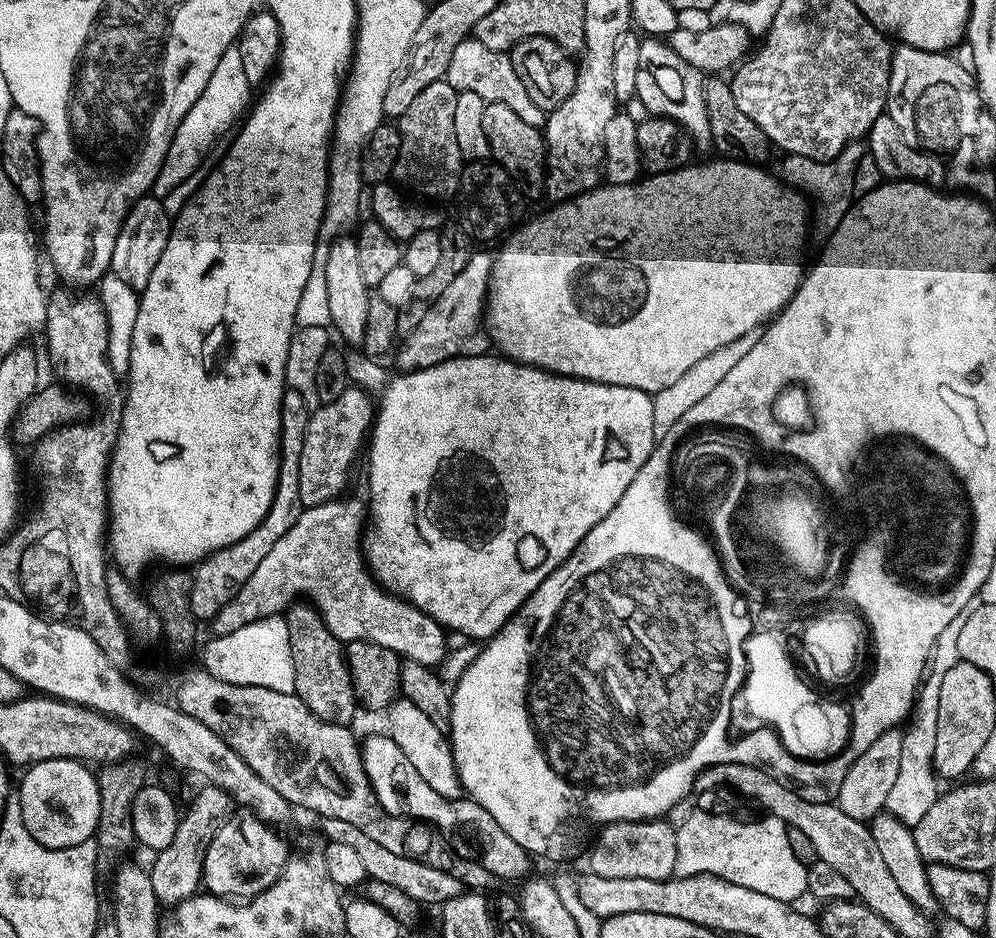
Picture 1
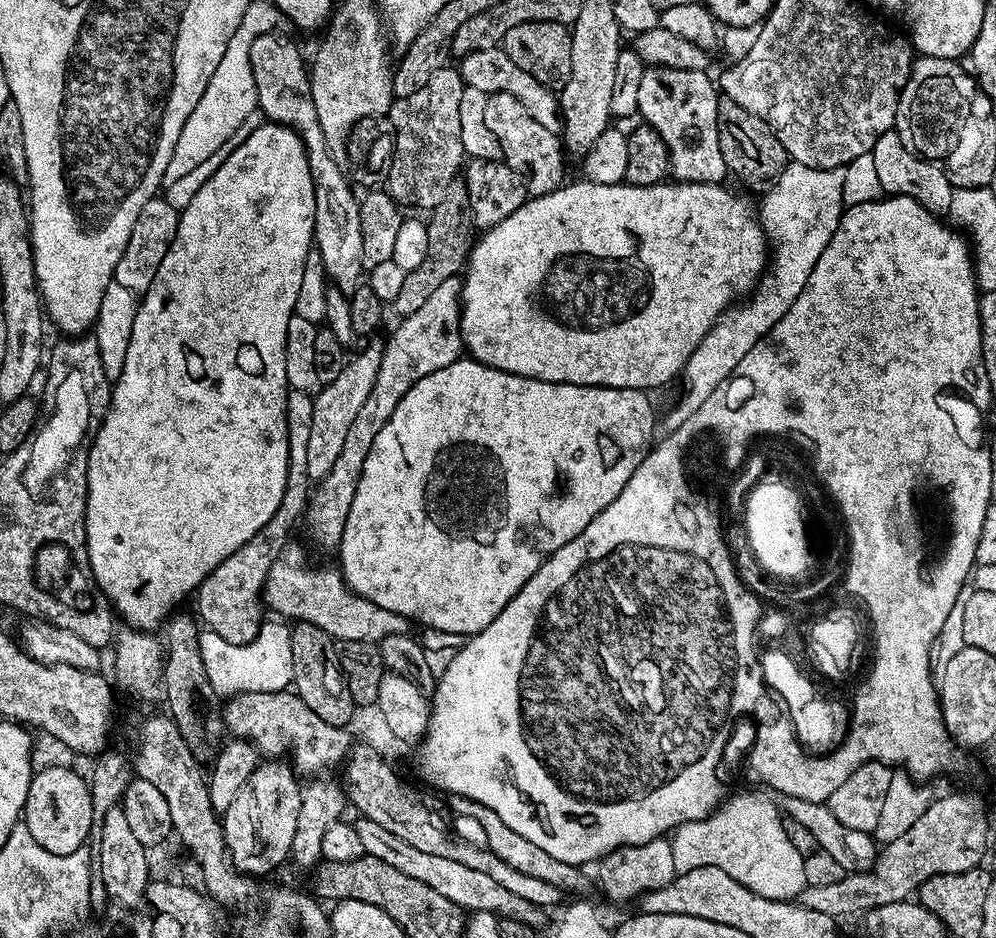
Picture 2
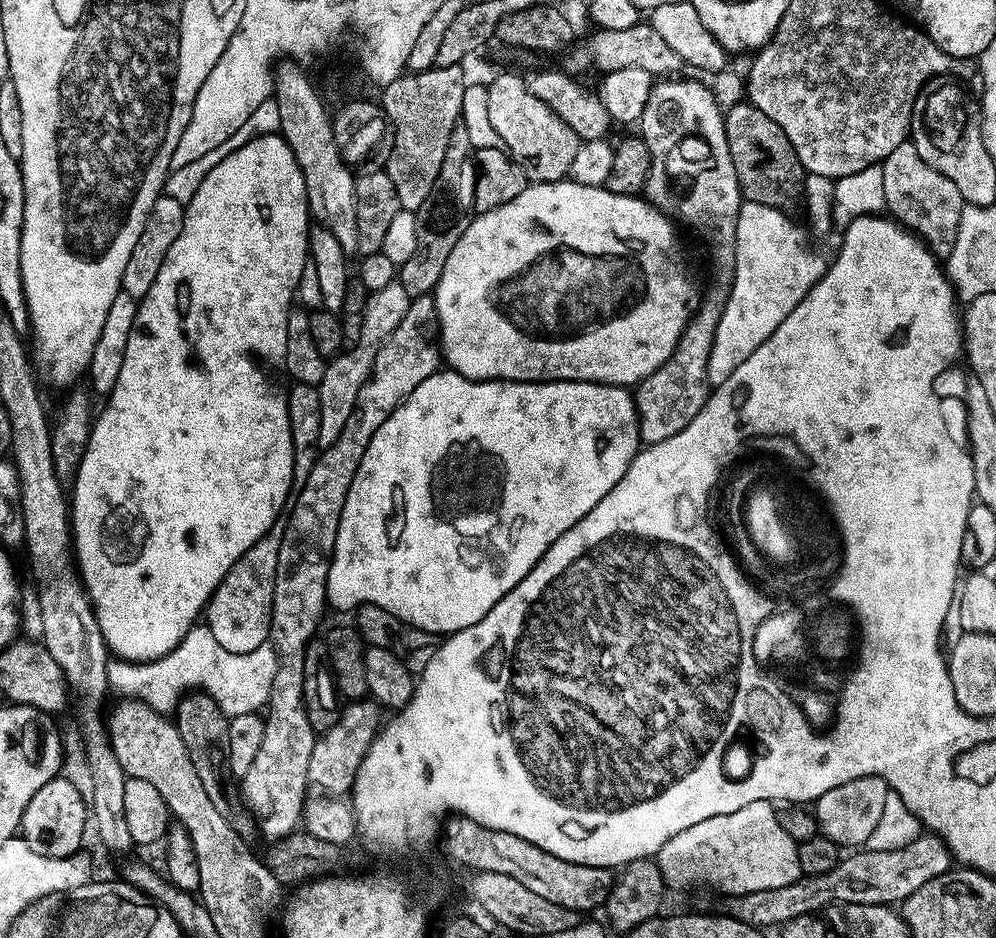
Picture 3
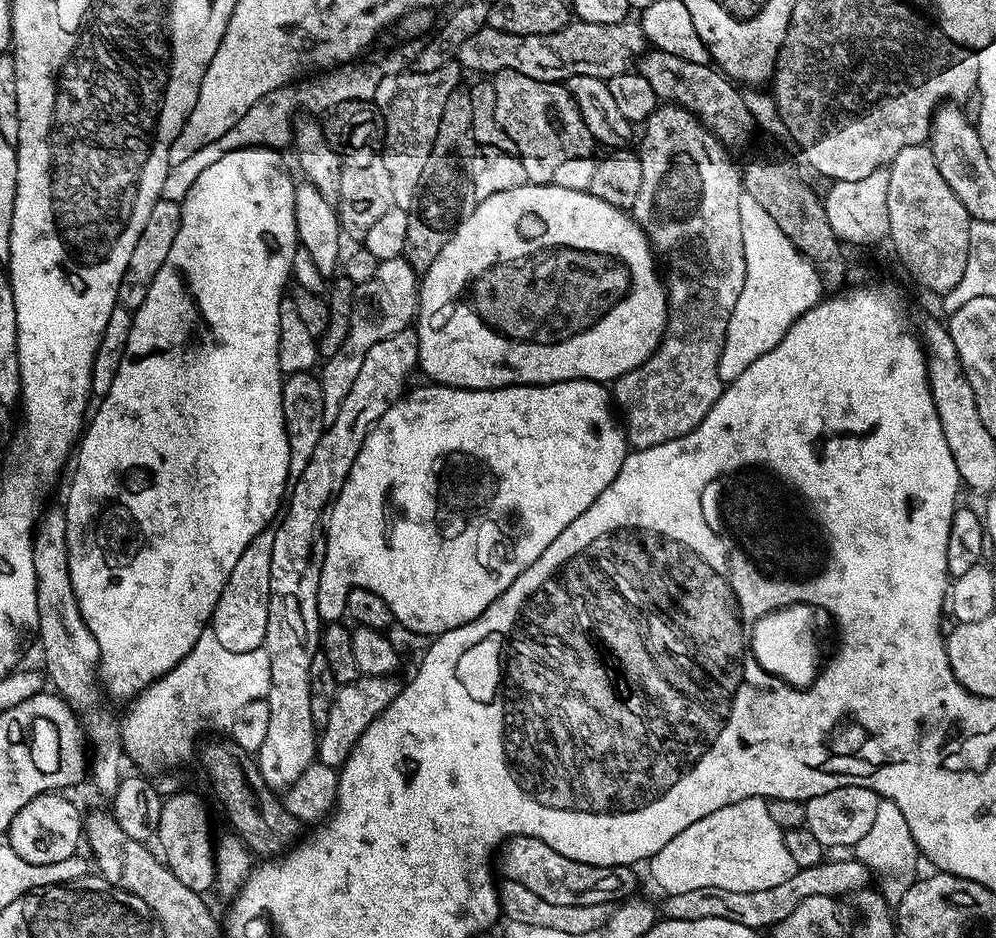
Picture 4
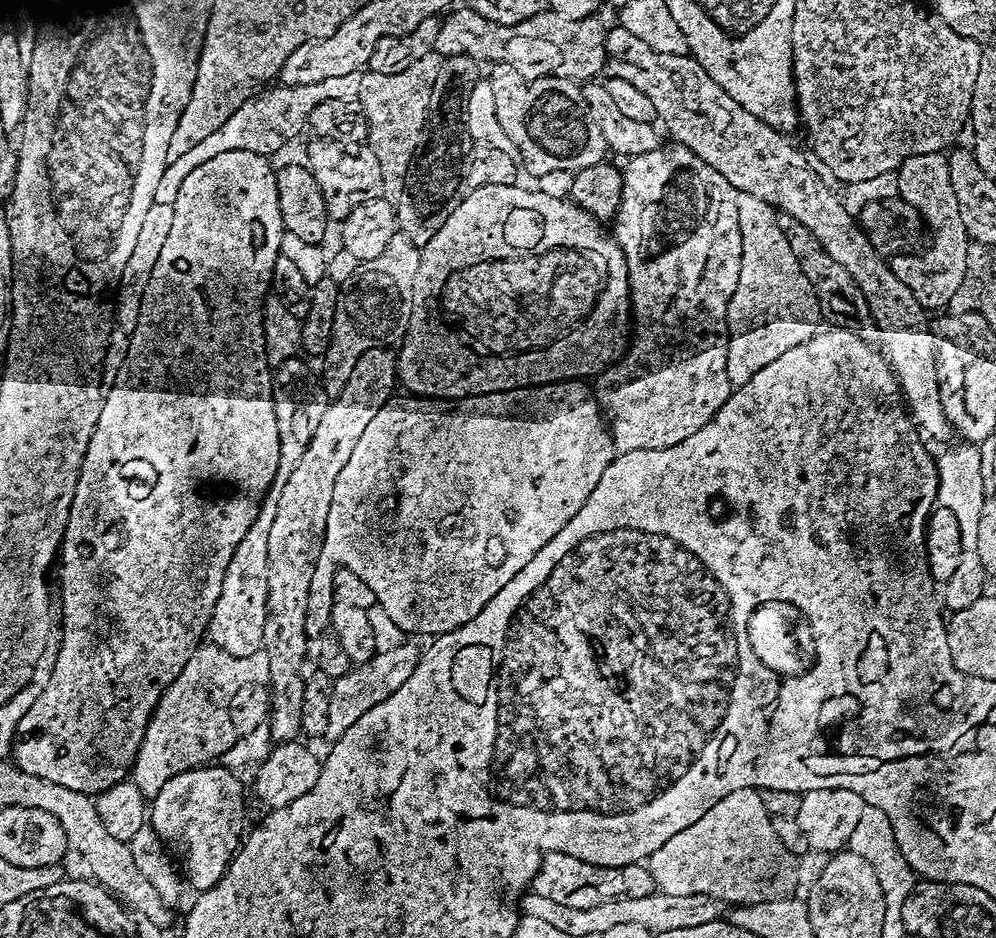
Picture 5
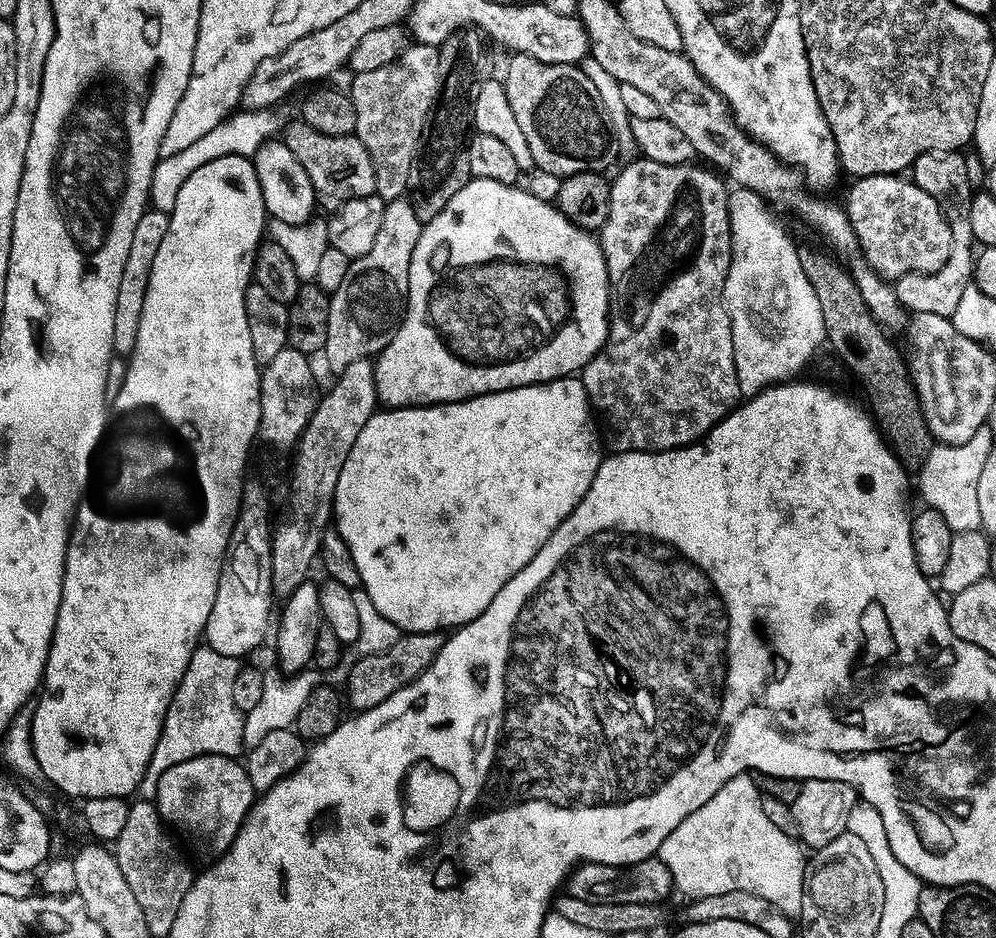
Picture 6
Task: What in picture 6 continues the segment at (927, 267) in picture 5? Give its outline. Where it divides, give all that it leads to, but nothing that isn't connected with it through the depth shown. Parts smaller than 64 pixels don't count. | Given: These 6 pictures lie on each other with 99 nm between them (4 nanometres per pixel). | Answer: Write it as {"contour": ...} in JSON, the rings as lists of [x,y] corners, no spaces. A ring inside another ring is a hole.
{"contour":[[[930,150],[919,156],[910,169],[911,181],[927,194],[936,197],[952,231],[950,258],[946,266],[942,266],[942,270],[930,274],[915,272],[895,281],[894,287],[898,302],[912,314],[921,312],[950,318],[958,310],[963,291],[973,283],[974,248],[972,252],[972,244],[974,245],[974,237],[968,215],[972,205],[974,187],[972,188],[972,180],[968,177],[968,164],[960,156],[963,155],[959,151]]]}

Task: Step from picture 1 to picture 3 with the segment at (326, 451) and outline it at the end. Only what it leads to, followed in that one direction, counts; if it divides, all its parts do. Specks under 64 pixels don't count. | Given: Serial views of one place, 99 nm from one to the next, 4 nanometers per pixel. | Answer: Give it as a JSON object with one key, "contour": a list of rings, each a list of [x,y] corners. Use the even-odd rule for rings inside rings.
{"contour":[[[399,282],[382,286],[382,290],[369,291],[362,310],[362,330],[358,338],[347,350],[333,356],[324,365],[324,373],[318,385],[322,402],[320,411],[322,426],[318,429],[321,445],[334,443],[338,434],[342,434],[342,426],[346,426],[346,418],[350,418],[350,410],[354,410],[354,402],[358,402],[358,394],[372,372],[378,350],[386,342],[386,338],[394,334],[398,322],[406,318],[409,303],[410,297]]]}

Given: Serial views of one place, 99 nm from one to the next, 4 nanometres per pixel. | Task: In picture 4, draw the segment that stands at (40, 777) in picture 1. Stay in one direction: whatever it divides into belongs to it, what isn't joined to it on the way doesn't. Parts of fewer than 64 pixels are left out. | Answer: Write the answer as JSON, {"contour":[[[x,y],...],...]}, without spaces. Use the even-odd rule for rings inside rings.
{"contour":[[[55,791],[44,792],[26,802],[26,806],[22,806],[22,810],[18,810],[18,814],[12,818],[6,833],[6,842],[12,847],[14,854],[18,854],[18,858],[31,864],[53,864],[77,855],[79,848],[76,847],[80,842],[82,844],[82,812],[80,816],[79,810],[64,796],[67,795],[57,794]]]}

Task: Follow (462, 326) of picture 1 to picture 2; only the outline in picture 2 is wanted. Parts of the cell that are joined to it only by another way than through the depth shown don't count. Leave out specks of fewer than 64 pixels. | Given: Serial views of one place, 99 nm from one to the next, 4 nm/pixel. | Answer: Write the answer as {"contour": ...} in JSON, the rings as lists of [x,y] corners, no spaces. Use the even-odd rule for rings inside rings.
{"contour":[[[460,276],[446,278],[446,282],[442,282],[434,294],[430,294],[430,299],[419,310],[414,310],[414,314],[403,317],[399,321],[400,325],[393,330],[392,337],[384,340],[384,353],[378,366],[378,378],[374,378],[374,390],[370,390],[366,403],[358,410],[330,474],[315,481],[308,504],[304,507],[302,528],[322,547],[339,549],[342,530],[346,526],[346,514],[350,514],[350,502],[354,502],[358,478],[362,478],[362,466],[366,466],[366,454],[370,454],[370,446],[374,446],[378,430],[390,422],[390,414],[394,414],[398,402],[406,398],[406,390],[410,390],[414,382],[426,378],[426,374],[434,374],[434,370],[442,370],[442,366],[450,366],[461,359],[465,351],[460,333],[461,287]]]}

